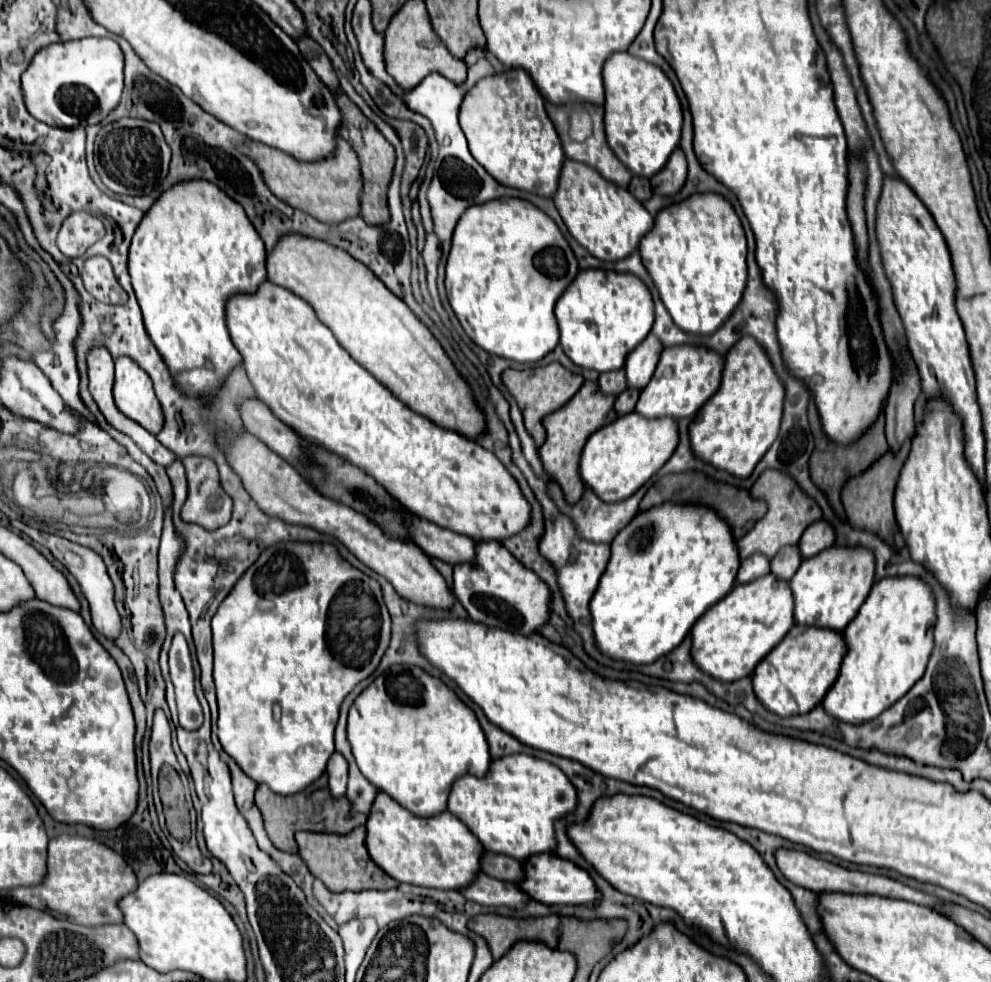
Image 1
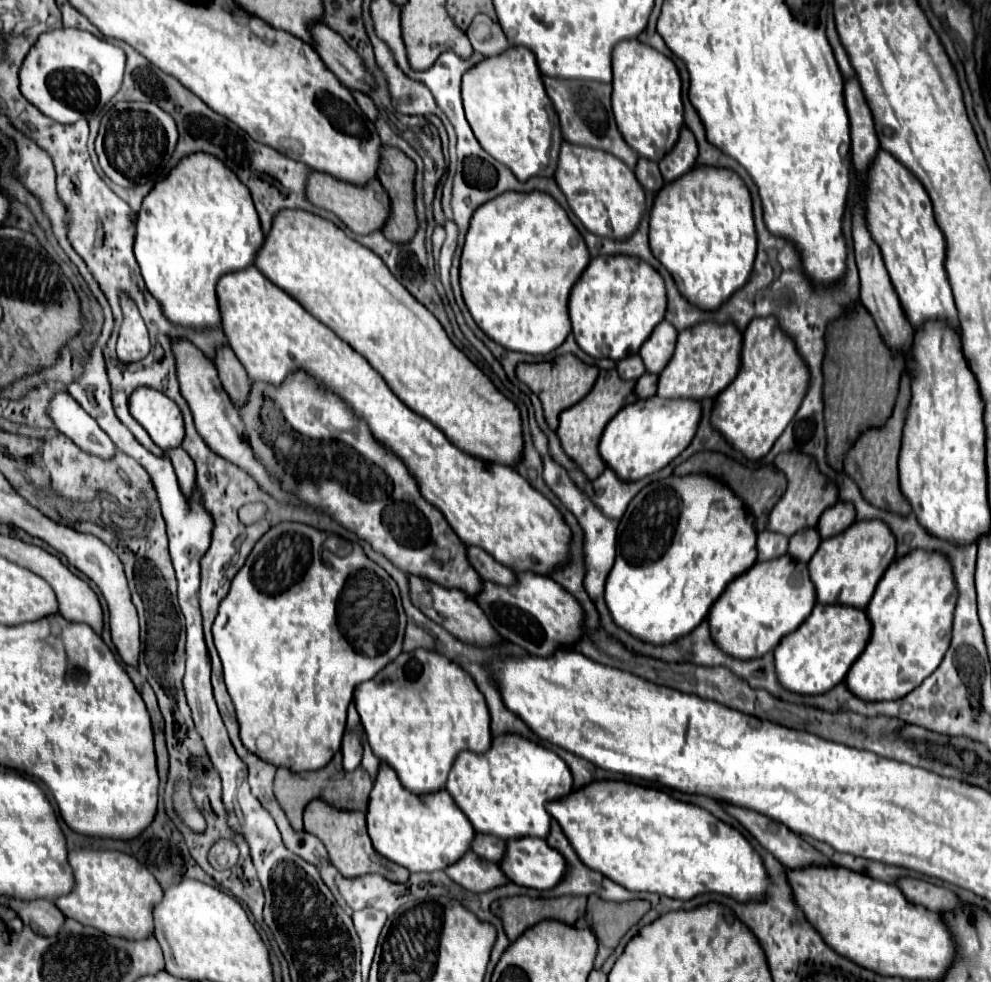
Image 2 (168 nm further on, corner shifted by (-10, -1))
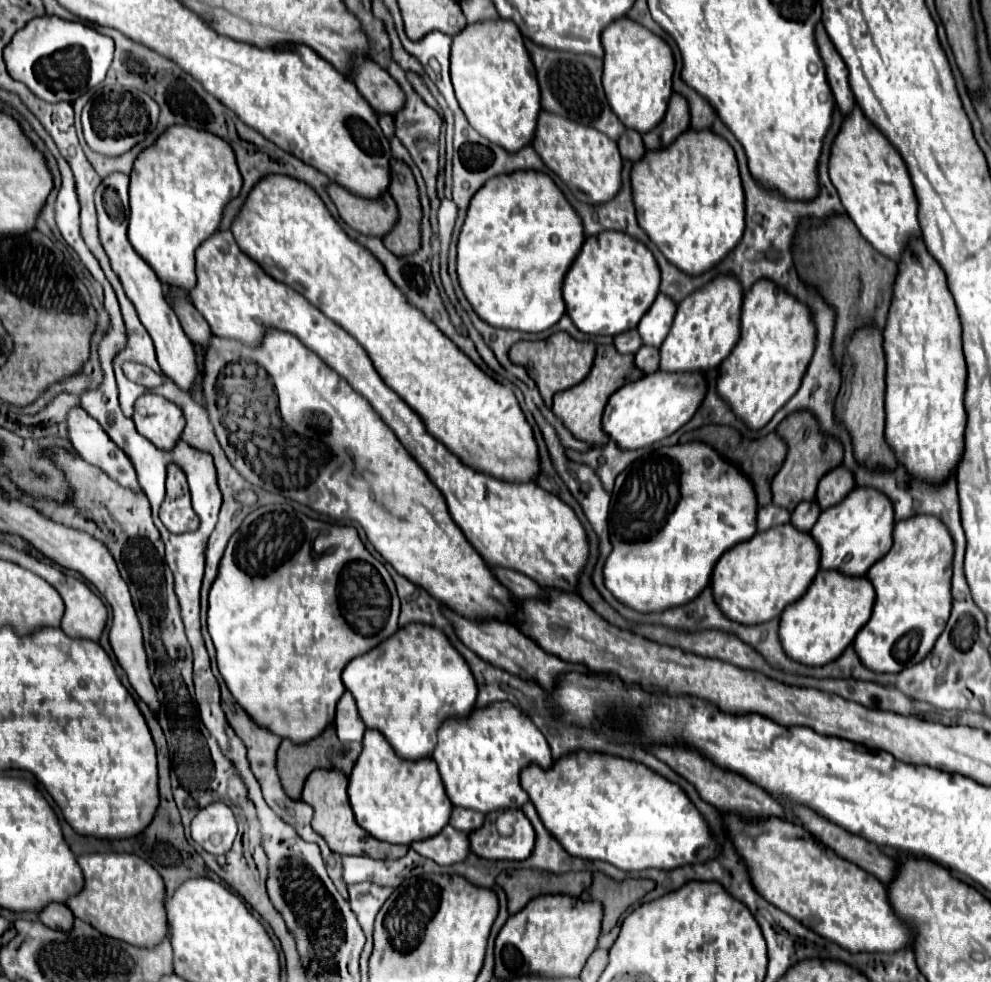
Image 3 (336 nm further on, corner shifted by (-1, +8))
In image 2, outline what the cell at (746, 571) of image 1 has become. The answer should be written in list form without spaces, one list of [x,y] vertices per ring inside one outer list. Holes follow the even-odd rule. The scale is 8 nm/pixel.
[[[761,531],[757,537],[757,551],[759,551],[759,561],[769,561],[775,559],[779,555],[787,553],[787,545],[789,545],[789,537],[783,533],[775,533],[775,531]]]

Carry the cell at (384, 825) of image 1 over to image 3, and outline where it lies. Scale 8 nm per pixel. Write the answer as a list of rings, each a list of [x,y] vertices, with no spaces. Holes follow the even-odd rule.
[[[366,730],[362,754],[348,780],[348,796],[356,822],[374,838],[390,844],[410,846],[438,836],[450,822],[452,802],[446,798],[436,762],[406,762],[396,758],[382,734]]]

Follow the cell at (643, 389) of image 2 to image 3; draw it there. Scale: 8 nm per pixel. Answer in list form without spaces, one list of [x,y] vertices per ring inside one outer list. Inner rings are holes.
[[[642,346],[634,354],[634,364],[644,374],[652,374],[654,370],[658,370],[658,350],[656,348],[650,348],[650,346]]]

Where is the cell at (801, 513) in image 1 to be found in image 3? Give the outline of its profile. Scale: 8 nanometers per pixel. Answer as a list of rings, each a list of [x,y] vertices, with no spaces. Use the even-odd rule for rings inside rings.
[[[796,412],[788,416],[776,428],[776,434],[786,442],[788,456],[772,480],[772,504],[782,506],[784,510],[794,510],[800,502],[814,500],[820,478],[842,464],[842,446],[836,440],[822,436],[816,418],[808,412]]]

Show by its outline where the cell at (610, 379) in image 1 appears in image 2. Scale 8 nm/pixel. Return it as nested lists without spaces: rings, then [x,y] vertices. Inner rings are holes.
[[[627,355],[625,359],[617,361],[617,371],[621,375],[621,379],[639,379],[639,375],[645,373],[645,365],[641,361],[641,355]]]

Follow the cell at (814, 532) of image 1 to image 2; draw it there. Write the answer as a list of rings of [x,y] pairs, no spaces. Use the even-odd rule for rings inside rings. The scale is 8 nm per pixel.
[[[837,501],[833,507],[829,507],[821,515],[821,519],[817,523],[817,529],[819,529],[821,537],[827,539],[827,537],[833,537],[833,535],[841,533],[853,521],[855,521],[855,507],[847,501]]]

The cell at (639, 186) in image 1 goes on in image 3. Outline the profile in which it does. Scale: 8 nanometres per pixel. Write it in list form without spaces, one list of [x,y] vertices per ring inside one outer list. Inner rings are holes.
[[[626,130],[622,134],[622,140],[618,140],[618,148],[620,148],[622,158],[630,160],[630,162],[638,162],[646,154],[646,148],[642,144],[642,136],[632,130]]]

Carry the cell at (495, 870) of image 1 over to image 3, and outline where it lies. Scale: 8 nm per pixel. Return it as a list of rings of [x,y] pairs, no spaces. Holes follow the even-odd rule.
[[[454,808],[452,818],[450,818],[450,826],[454,826],[456,830],[462,830],[466,834],[482,828],[484,824],[484,814],[478,814],[474,810],[462,810],[462,808]]]

